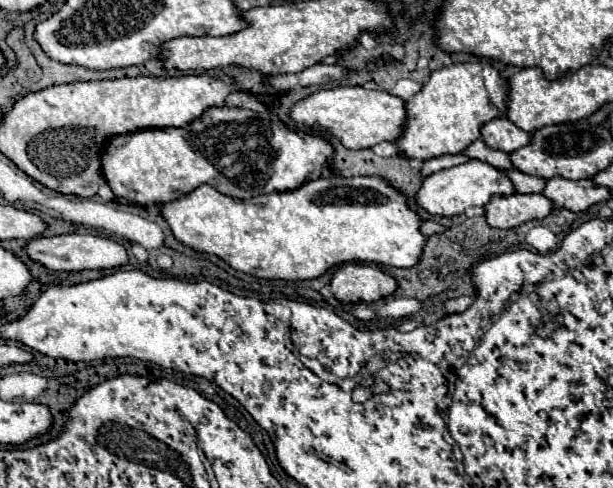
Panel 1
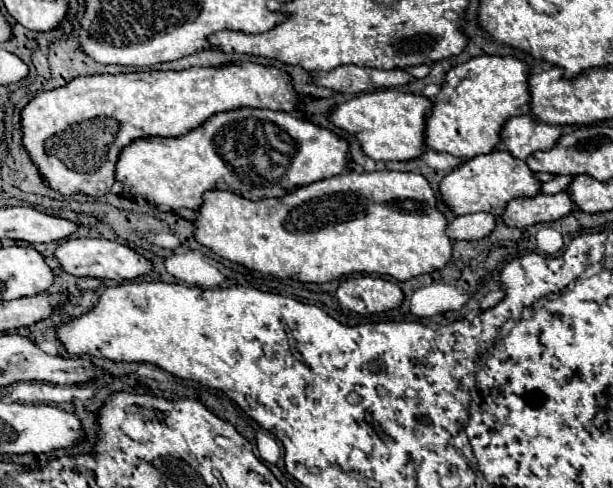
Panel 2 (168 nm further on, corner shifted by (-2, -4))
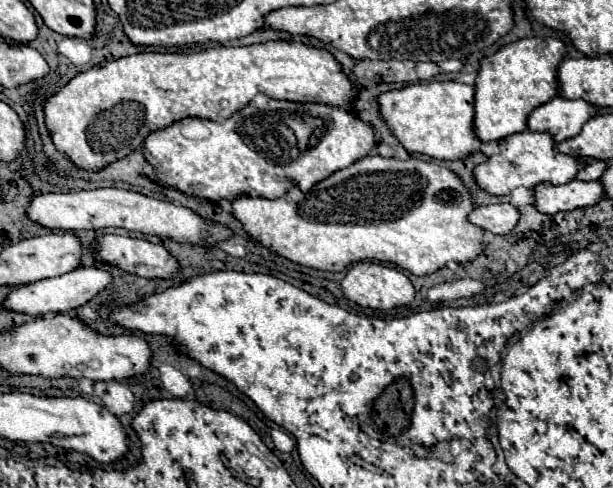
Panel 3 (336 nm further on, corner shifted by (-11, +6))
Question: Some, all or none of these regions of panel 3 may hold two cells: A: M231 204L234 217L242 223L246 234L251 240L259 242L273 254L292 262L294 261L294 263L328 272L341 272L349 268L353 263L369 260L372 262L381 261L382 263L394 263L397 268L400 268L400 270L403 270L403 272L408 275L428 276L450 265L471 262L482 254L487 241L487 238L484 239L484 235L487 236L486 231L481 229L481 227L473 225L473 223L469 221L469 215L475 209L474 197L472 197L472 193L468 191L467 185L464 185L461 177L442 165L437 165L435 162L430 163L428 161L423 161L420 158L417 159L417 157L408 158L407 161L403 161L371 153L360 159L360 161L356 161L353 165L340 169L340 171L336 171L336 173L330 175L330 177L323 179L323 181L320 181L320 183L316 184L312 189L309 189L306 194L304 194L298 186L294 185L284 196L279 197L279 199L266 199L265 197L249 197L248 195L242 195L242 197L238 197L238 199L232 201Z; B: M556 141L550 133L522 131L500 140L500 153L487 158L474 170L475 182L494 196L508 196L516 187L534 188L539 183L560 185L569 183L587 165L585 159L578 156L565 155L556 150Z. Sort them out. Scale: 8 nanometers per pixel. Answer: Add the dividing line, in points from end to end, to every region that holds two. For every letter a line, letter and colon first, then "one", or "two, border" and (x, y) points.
A: one
B: one

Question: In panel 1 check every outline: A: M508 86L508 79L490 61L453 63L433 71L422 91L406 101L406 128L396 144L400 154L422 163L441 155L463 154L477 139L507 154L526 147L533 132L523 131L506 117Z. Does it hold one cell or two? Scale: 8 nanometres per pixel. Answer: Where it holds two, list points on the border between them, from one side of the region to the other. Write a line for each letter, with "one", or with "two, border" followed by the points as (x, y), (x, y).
A: two, border (505, 116), (496, 116), (489, 120), (480, 129), (482, 138)

